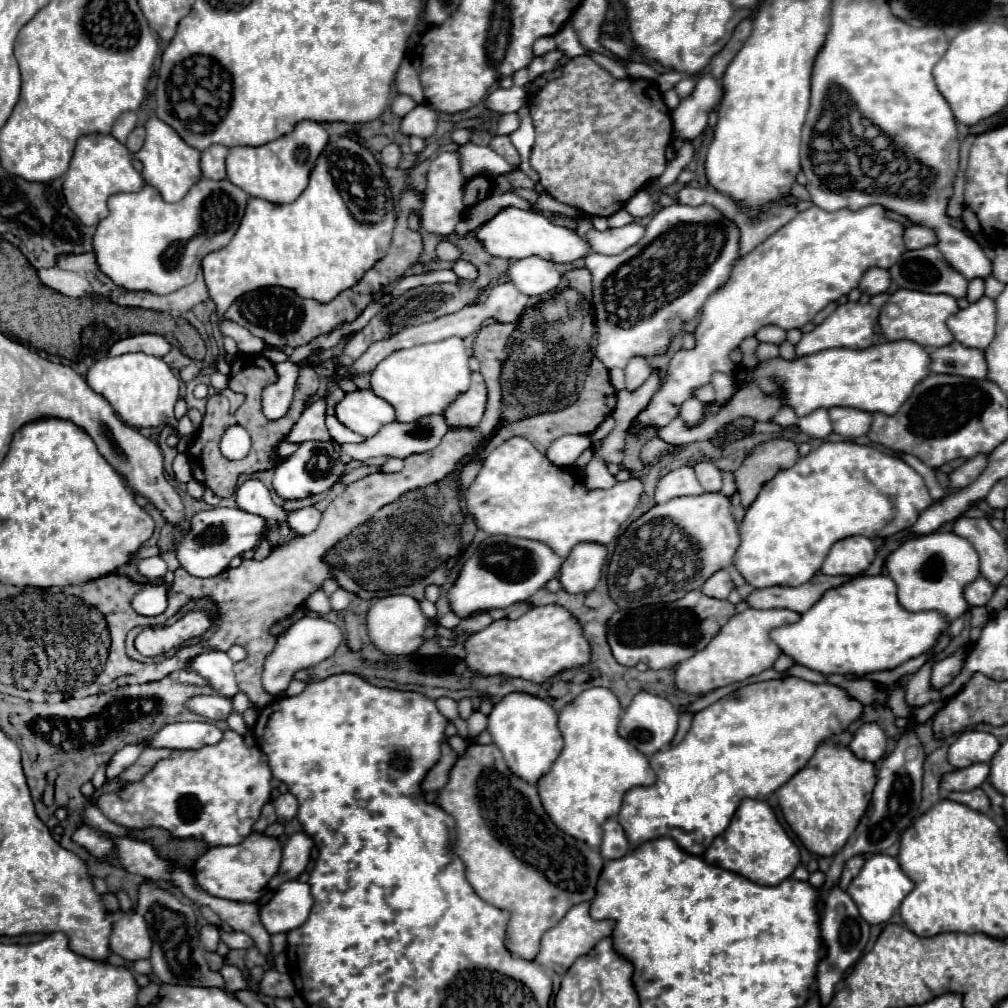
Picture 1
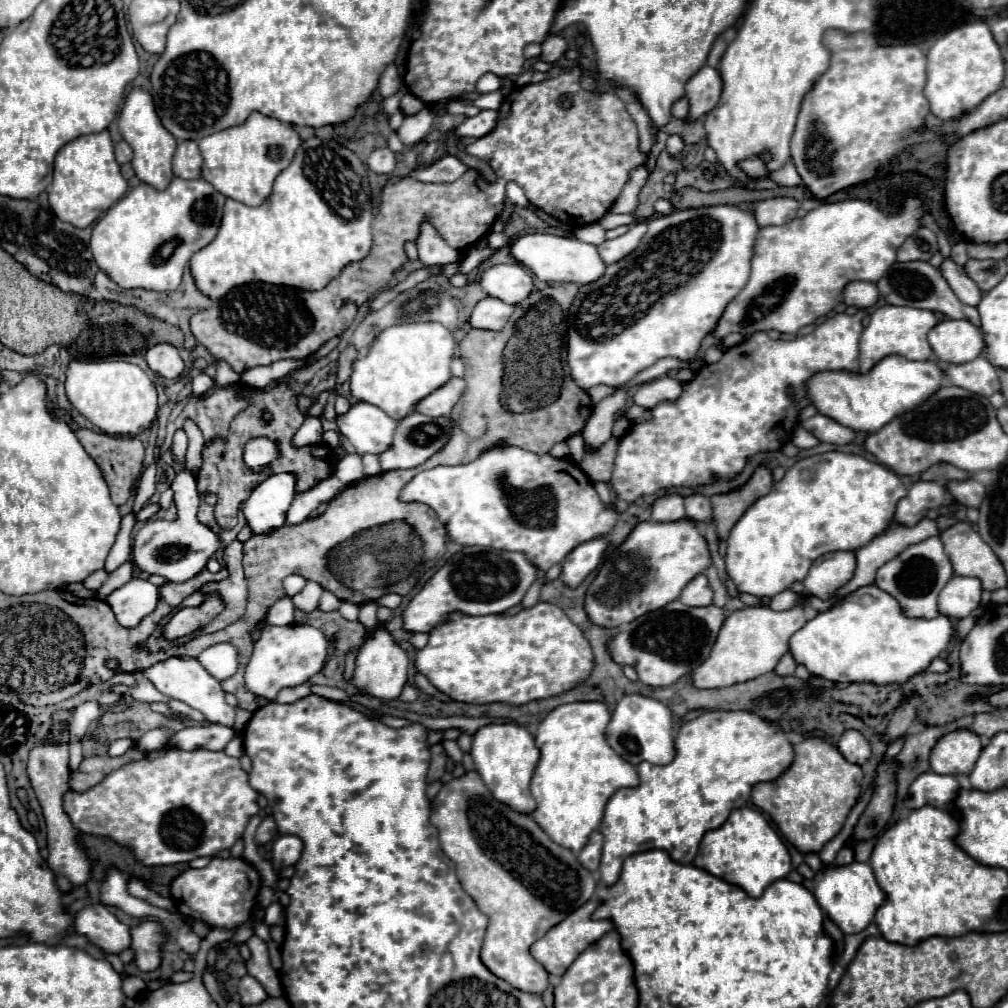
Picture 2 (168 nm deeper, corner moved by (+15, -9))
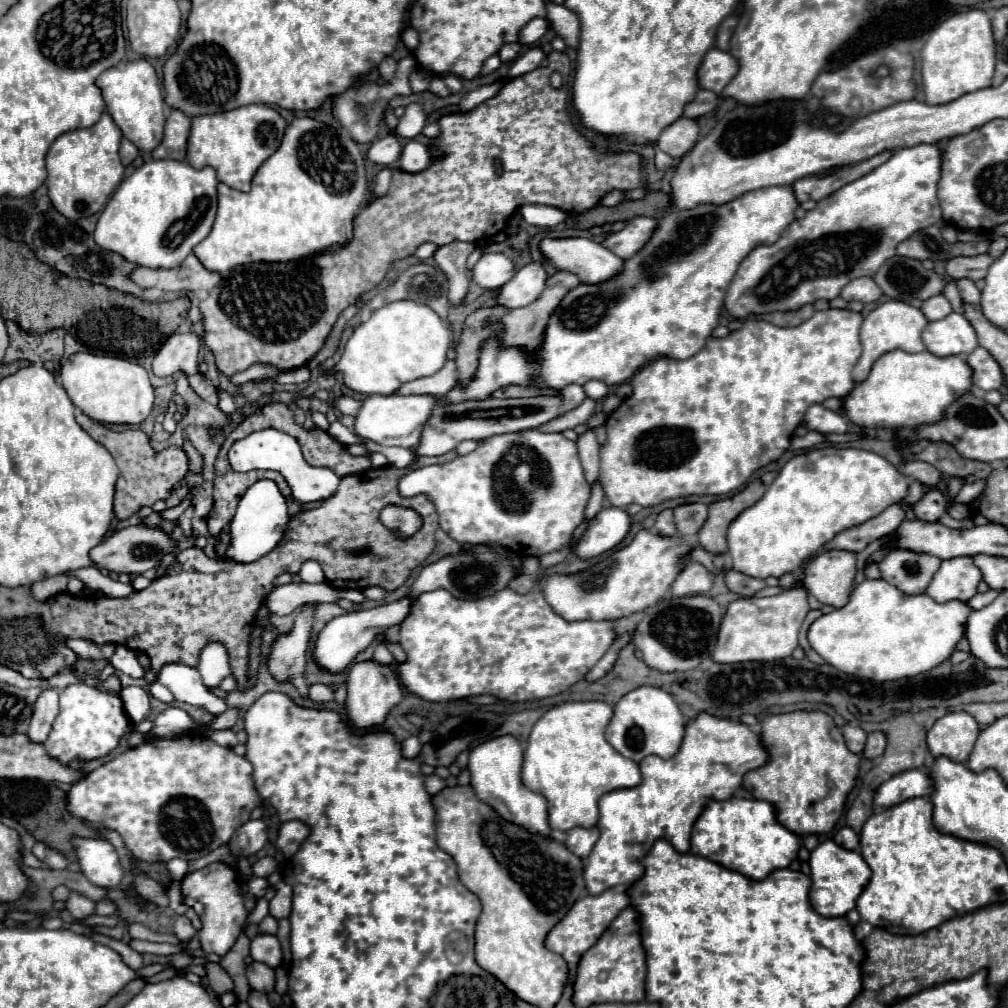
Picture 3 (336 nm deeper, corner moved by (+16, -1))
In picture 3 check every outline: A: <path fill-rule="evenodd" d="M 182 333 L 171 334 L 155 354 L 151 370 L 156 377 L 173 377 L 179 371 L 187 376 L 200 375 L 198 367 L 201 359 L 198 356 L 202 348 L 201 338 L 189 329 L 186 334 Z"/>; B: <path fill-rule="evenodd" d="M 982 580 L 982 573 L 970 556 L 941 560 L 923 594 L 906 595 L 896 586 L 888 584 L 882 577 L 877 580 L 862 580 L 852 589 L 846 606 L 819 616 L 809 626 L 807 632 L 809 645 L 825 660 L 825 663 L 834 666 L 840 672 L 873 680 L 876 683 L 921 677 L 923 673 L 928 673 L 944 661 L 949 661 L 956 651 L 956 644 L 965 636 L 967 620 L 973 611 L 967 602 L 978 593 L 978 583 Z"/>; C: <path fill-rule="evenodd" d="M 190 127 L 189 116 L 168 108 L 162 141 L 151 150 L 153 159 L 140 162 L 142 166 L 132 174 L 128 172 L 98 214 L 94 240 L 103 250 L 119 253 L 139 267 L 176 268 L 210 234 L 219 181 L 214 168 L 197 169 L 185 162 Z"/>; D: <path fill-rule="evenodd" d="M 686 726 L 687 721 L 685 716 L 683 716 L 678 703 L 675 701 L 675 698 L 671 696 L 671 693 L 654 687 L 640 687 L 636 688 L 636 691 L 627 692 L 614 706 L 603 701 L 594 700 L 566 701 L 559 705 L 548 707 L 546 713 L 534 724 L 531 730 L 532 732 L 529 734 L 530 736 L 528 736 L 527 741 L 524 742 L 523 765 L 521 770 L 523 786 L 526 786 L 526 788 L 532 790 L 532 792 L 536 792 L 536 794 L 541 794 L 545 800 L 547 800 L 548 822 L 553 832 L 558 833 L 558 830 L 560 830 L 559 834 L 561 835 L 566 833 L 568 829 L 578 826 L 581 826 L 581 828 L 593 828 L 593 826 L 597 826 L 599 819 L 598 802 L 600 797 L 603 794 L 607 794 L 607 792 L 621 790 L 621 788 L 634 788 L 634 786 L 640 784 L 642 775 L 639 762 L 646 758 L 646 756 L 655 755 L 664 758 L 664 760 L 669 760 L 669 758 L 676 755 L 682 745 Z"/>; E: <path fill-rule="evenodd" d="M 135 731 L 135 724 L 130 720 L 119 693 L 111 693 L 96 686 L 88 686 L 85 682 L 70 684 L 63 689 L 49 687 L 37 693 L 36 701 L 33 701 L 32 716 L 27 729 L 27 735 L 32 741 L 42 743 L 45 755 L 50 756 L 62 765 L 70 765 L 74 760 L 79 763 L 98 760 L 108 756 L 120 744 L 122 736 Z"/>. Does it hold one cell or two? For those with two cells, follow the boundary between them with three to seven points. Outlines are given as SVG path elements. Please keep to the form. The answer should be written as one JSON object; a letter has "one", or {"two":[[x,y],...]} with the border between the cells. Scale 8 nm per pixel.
{"A":"one","B":{"two":[[925,593],[938,602],[945,602],[951,599],[960,599],[966,602]]},"C":{"two":[[153,159],[168,158],[184,161]]},"D":{"two":[[614,706],[609,722],[604,730],[604,737],[622,755],[638,763]]},"E":{"two":[[58,690],[56,715],[52,720],[51,728],[43,743]]}}

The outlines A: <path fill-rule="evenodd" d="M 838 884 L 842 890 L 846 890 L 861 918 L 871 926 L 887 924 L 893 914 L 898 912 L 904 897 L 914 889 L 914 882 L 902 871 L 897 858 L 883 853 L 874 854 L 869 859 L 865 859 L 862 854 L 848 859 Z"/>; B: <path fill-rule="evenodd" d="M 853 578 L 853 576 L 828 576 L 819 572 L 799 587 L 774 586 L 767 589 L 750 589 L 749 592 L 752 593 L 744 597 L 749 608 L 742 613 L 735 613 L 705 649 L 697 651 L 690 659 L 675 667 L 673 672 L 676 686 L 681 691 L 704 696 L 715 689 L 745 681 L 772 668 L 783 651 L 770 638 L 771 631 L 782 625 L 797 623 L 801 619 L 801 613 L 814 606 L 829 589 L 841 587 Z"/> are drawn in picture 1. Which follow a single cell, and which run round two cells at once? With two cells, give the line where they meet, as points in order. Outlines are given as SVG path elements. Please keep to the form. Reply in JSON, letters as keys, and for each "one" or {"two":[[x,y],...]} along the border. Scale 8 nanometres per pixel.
{"A":{"two":[[865,859],[859,871],[845,887],[846,889]]},"B":{"two":[[749,607],[781,607],[795,610],[800,614]]}}

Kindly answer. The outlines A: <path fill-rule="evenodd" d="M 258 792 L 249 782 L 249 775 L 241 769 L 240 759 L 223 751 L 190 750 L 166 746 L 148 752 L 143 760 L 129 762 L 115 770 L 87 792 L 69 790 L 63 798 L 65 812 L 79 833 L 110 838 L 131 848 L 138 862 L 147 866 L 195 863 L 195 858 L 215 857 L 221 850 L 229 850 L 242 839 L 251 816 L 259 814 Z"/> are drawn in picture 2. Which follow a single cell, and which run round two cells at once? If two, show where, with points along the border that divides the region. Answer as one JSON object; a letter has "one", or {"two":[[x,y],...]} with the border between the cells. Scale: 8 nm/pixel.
{"A":"one"}

